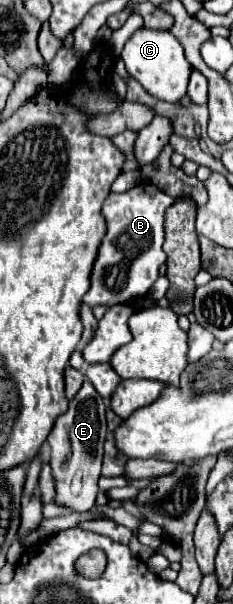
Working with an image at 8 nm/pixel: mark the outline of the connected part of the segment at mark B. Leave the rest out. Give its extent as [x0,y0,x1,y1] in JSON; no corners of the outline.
[84,184,174,308]

